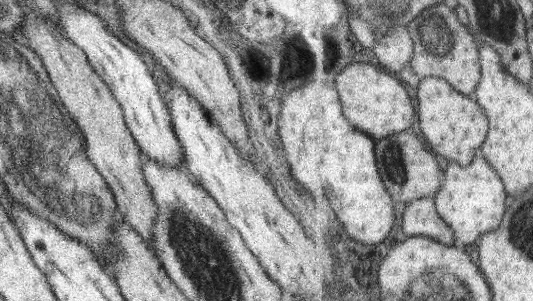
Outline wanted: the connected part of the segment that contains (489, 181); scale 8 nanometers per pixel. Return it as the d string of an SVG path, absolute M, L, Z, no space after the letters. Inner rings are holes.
M482 153L476 157L476 162L472 166L462 166L462 164L450 166L448 182L444 184L436 201L439 211L456 232L458 245L466 248L479 244L486 233L501 228L510 208L508 200L510 200L510 194L508 194L506 182L502 180L500 172L492 166L492 162Z

